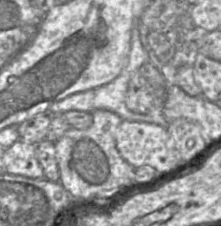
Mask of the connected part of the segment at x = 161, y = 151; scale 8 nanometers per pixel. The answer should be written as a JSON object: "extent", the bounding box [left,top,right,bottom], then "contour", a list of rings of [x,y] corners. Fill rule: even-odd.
{"extent":[115,120,186,172],"contour":[[[122,120],[115,132],[115,144],[121,157],[134,168],[147,166],[164,172],[186,163],[166,127],[160,125]]]}

